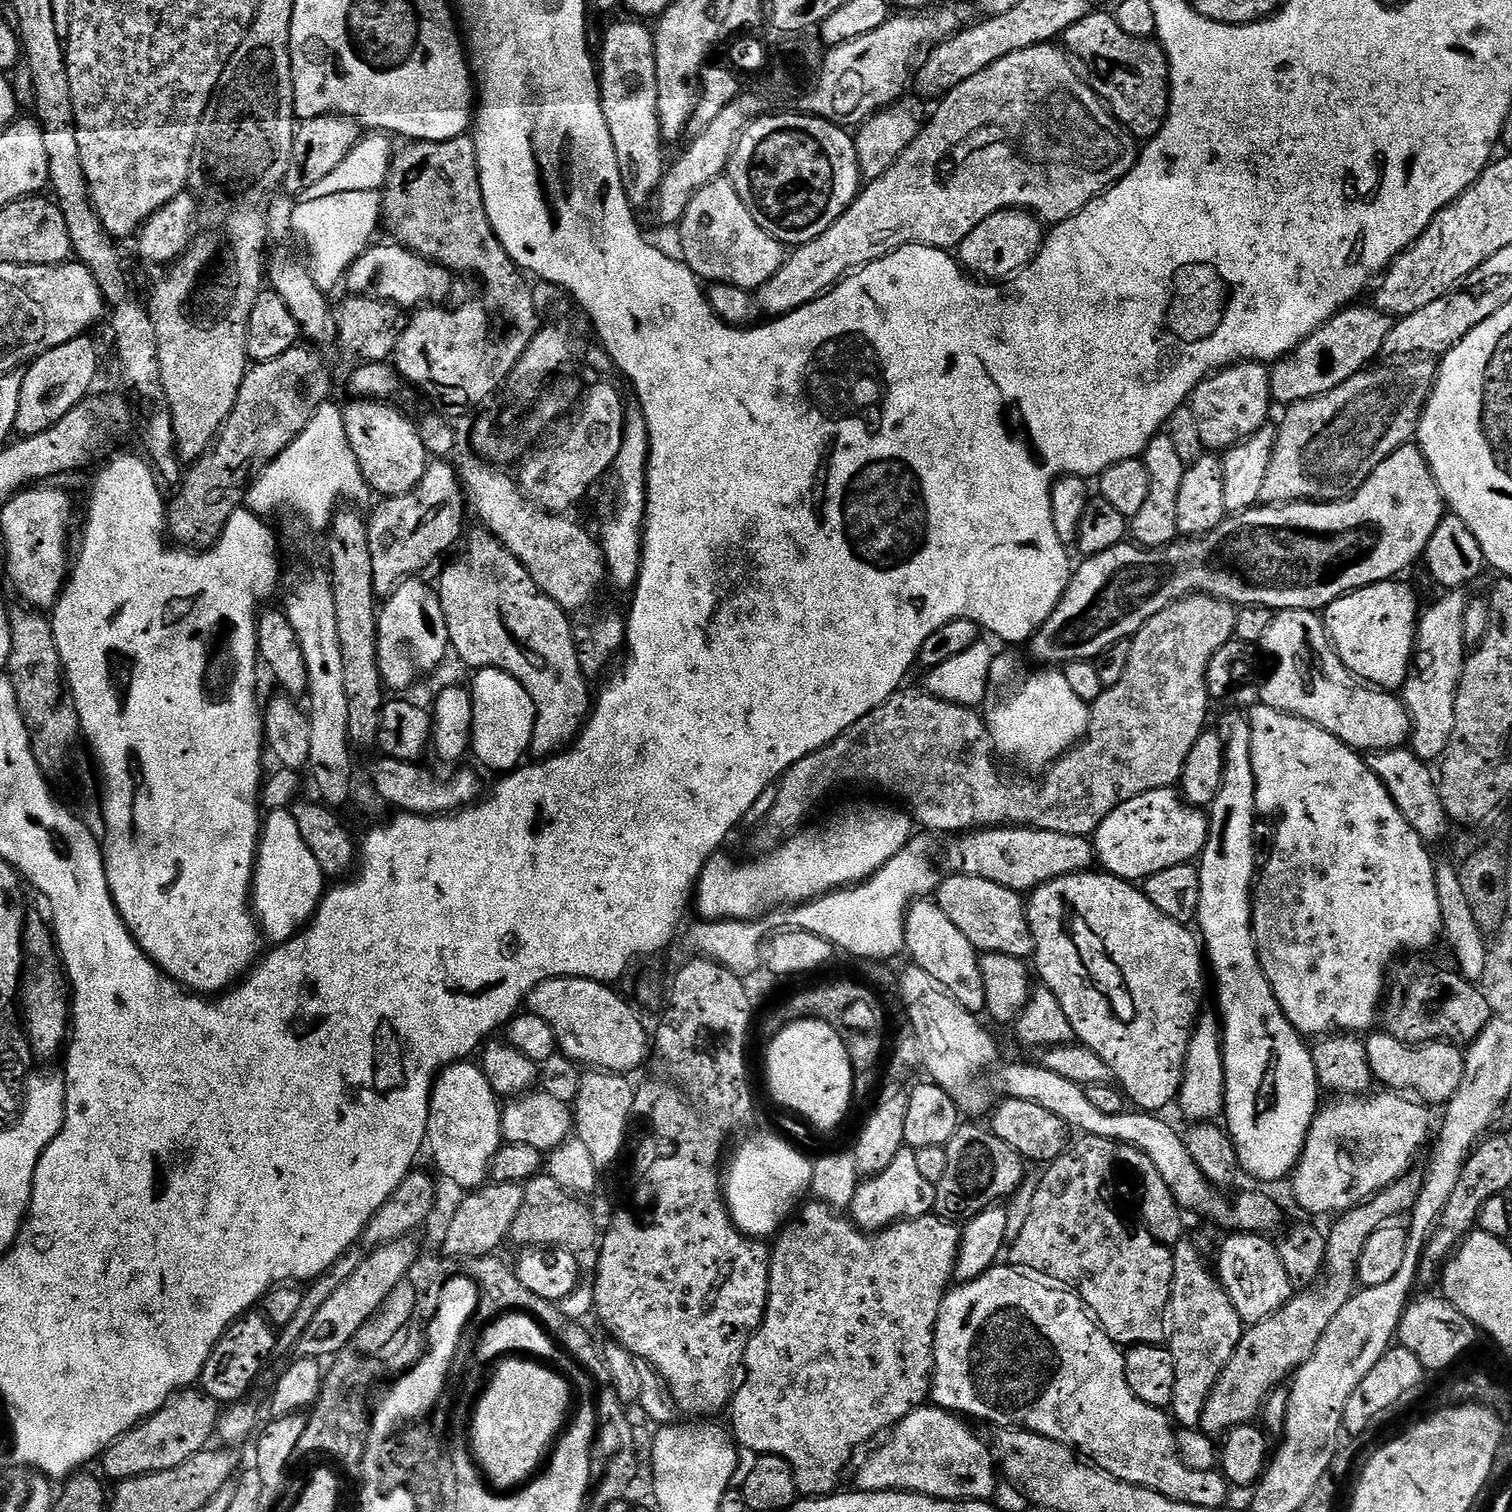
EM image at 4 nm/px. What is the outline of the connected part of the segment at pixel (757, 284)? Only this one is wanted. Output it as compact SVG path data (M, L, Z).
M728 178L714 180L693 194L680 220L678 231L680 231L680 244L684 247L682 253L684 263L704 282L729 284L745 290L758 290L763 284L770 282L774 274L778 274L786 259L785 245L770 234L766 234L766 230L762 230L762 226L754 222L750 210L746 210L746 202L738 198L738 190L734 190L731 179Z

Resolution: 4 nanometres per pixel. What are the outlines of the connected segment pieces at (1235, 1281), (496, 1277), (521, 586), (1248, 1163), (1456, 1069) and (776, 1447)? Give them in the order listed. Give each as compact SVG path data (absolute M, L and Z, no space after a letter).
M1233 1231L1225 1236L1228 1237L1220 1244L1218 1279L1245 1325L1257 1324L1286 1306L1294 1294L1294 1285L1290 1282L1290 1274L1286 1274L1286 1266L1282 1266L1279 1247L1273 1241L1271 1244L1267 1235Z
M496 1254L480 1256L478 1259L465 1261L464 1264L465 1275L468 1276L471 1272L476 1272L476 1276L473 1276L471 1279L476 1285L479 1284L480 1280L484 1280L484 1284L488 1284L488 1300L496 1300L496 1308L501 1308L505 1312L517 1310L530 1313L543 1324L543 1327L557 1343L561 1345L566 1344L574 1358L579 1355L597 1356L602 1351L589 1330L584 1328L585 1325L583 1323L568 1319L561 1312L557 1303L539 1298L538 1294L533 1294L530 1290L527 1290L526 1286L522 1286L521 1282L519 1282L513 1267L509 1263L507 1265L500 1258Z
M476 526L470 532L462 544L464 553L453 564L445 566L440 584L438 583L451 651L457 652L461 662L469 664L472 670L500 668L510 673L527 690L536 707L537 723L532 735L531 755L536 758L555 756L579 737L594 703L593 693L588 693L590 680L584 676L578 662L577 644L573 636L574 624L568 621L571 620L569 613L558 607L536 585L526 566L522 566L522 562L514 558L514 554L510 554L510 550L506 550L506 546L487 528Z
M1243 711L1226 713L1220 724L1220 732L1224 737L1224 773L1218 794L1207 813L1208 838L1198 857L1200 902L1195 923L1200 924L1199 935L1211 975L1212 972L1216 975L1216 1000L1220 1003L1224 1054L1222 1120L1245 1173L1249 1172L1256 1180L1287 1181L1296 1171L1296 1163L1306 1146L1308 1131L1321 1107L1322 1089L1312 1060L1313 1049L1286 1018L1278 998L1274 998L1274 990L1262 970L1260 955L1256 953L1256 935L1252 932L1252 897L1258 879L1254 862L1254 828L1258 813L1252 765L1252 731Z
M1383 1030L1373 1031L1366 1043L1372 1075L1379 1083L1380 1080L1384 1083L1381 1085L1385 1089L1415 1094L1421 1101L1439 1106L1447 1105L1454 1094L1458 1094L1464 1077L1464 1052L1457 1045L1443 1040L1433 1040L1430 1044L1403 1044Z
M821 1202L811 1203L805 1203L775 1237L776 1248L774 1244L771 1249L768 1305L764 1311L763 1322L748 1340L748 1350L742 1365L743 1371L746 1370L748 1373L742 1376L732 1397L730 1432L741 1449L749 1448L761 1456L777 1456L784 1459L792 1467L797 1493L804 1498L819 1498L831 1496L841 1487L840 1475L843 1474L848 1459L852 1455L857 1455L856 1448L863 1449L871 1445L877 1438L883 1437L889 1430L902 1423L915 1408L925 1407L932 1391L932 1373L936 1371L936 1323L942 1302L956 1275L961 1229L955 1223L938 1215L929 1214L914 1216L892 1224L882 1232L869 1234L857 1228L847 1215L841 1214L830 1205Z

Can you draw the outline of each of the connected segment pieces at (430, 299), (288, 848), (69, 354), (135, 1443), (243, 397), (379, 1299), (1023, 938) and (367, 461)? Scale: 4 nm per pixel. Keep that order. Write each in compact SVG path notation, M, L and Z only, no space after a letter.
M373 243L353 261L346 275L347 291L354 296L369 296L371 300L386 300L404 310L443 305L447 301L444 299L452 292L453 273L401 244L387 243Z
M288 808L269 811L260 833L251 899L263 935L267 939L269 936L273 940L271 943L276 946L292 939L315 916L325 891L324 871L318 866L318 858L310 854L310 846L302 842L298 822L294 822L291 811Z
M83 334L62 346L54 346L23 369L22 394L18 394L18 418L14 426L17 435L33 436L53 428L93 391L92 383L100 368L100 352L90 337Z
M202 1390L177 1392L147 1420L131 1428L104 1451L102 1465L112 1482L145 1476L151 1472L174 1470L199 1452L205 1451L216 1436L222 1405Z
M295 346L268 361L253 363L238 390L234 410L230 410L213 446L185 471L181 484L175 489L176 497L173 500L171 497L167 501L167 535L177 545L191 546L196 550L208 550L216 545L220 541L224 527L230 522L230 514L234 514L234 510L241 508L247 501L252 470L261 472L266 469L268 464L305 429L318 409L329 403L331 396L328 395L331 392L332 380L328 377L328 364L312 348Z
M403 1236L400 1240L369 1251L368 1256L361 1259L358 1270L354 1270L354 1274L350 1274L350 1278L346 1278L346 1282L338 1286L338 1291L318 1309L318 1314L310 1321L306 1334L302 1334L296 1352L304 1358L336 1356L350 1338L376 1316L394 1288L409 1279L411 1267L418 1257L414 1241L412 1236Z
M955 873L941 881L934 898L943 913L966 935L978 952L1006 954L1023 960L1035 953L1025 899L1008 887Z
M358 398L350 402L342 410L344 425L369 489L373 493L399 494L423 483L427 477L430 455L423 444L419 425L385 401L363 401Z

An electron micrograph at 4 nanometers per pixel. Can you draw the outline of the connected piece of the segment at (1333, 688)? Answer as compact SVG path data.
M1306 608L1277 611L1270 630L1266 630L1260 639L1259 647L1276 659L1258 697L1259 703L1314 722L1314 726L1334 734L1334 738L1361 754L1403 748L1409 743L1412 719L1408 717L1403 699L1391 691L1356 679L1336 653L1332 639L1324 629L1324 621L1315 611Z

